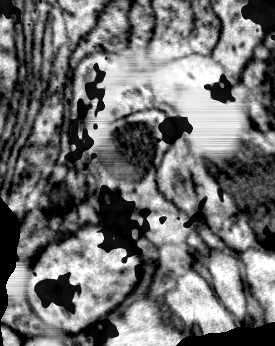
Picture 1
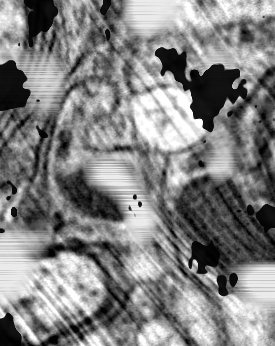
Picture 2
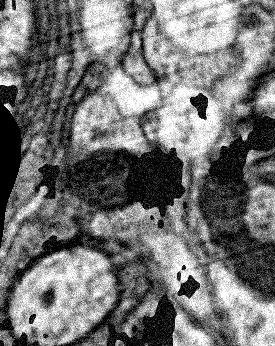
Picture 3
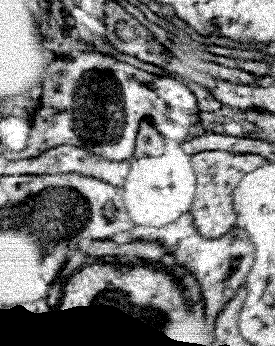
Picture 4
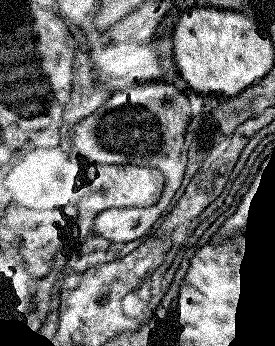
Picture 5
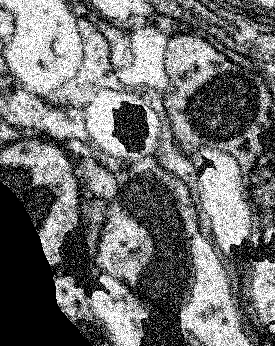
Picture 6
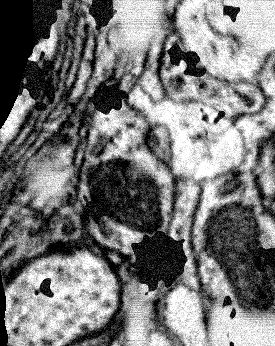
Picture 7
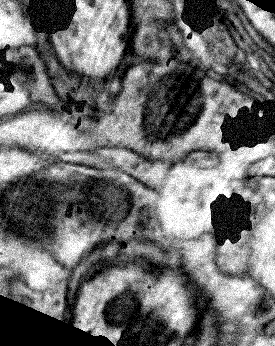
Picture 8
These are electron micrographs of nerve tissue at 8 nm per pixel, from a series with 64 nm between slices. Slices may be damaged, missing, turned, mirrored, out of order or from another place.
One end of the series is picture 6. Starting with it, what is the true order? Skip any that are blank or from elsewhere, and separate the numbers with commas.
6, 3, 8, 7, 4, 2, 1, 5

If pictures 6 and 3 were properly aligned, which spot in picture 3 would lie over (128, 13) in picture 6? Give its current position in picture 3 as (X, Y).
(108, 48)

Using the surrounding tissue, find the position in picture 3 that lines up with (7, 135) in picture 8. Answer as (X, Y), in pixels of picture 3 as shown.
(209, 311)

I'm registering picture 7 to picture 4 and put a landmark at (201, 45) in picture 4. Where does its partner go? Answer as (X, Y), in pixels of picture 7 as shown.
(59, 86)

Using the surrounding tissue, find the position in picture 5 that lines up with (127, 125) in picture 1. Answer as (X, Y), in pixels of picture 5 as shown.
(128, 155)

